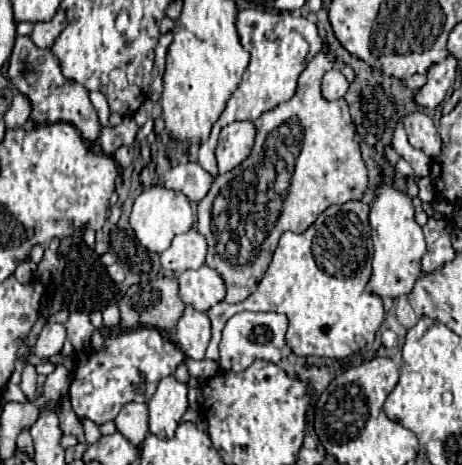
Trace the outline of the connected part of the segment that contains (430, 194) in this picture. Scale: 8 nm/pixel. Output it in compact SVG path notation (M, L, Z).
M430 177L420 178L418 181L418 197L423 203L429 203L435 198L435 188Z

